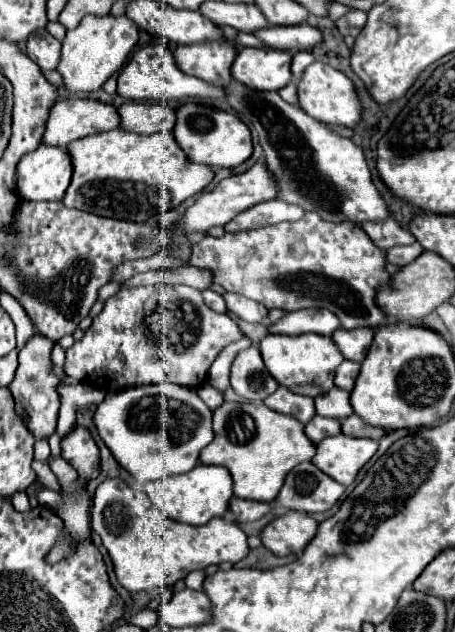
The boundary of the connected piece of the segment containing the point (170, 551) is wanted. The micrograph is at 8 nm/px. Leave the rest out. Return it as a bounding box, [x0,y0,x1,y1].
[92,477,250,593]

